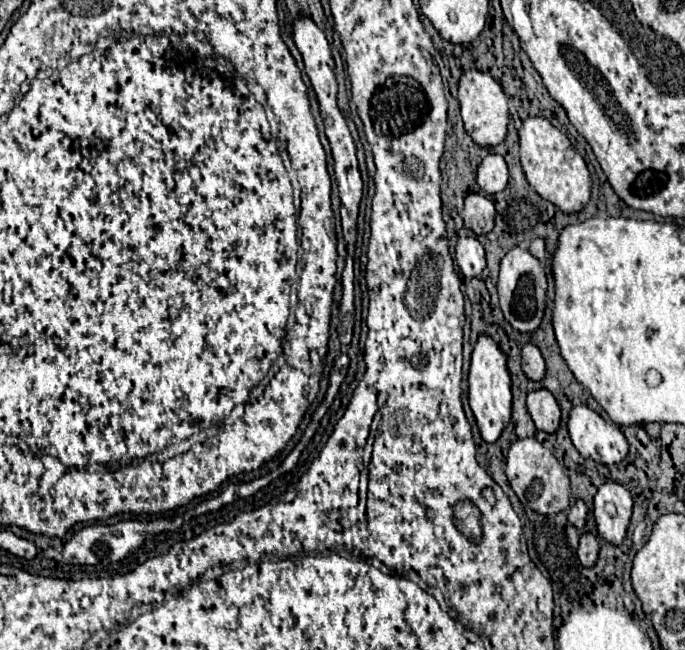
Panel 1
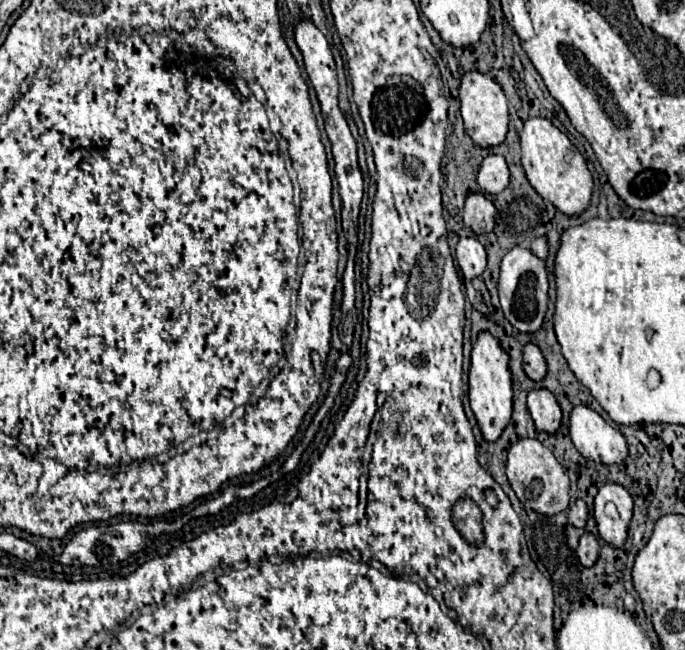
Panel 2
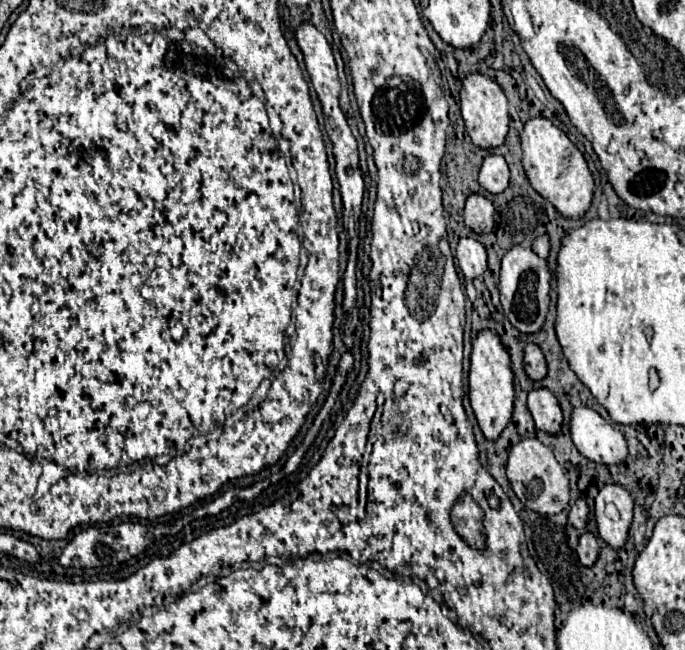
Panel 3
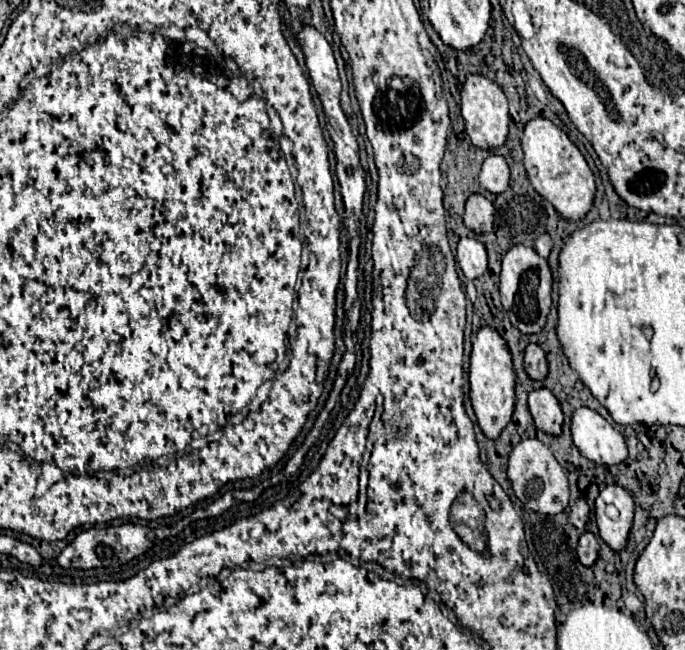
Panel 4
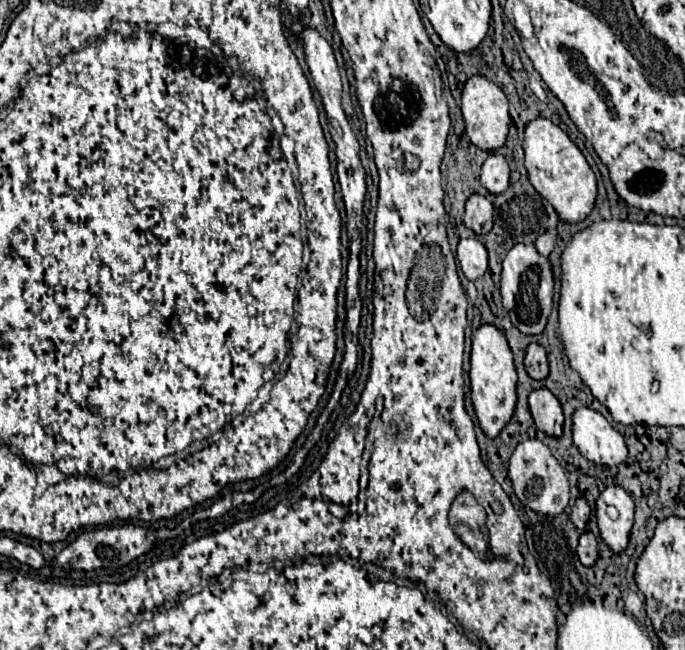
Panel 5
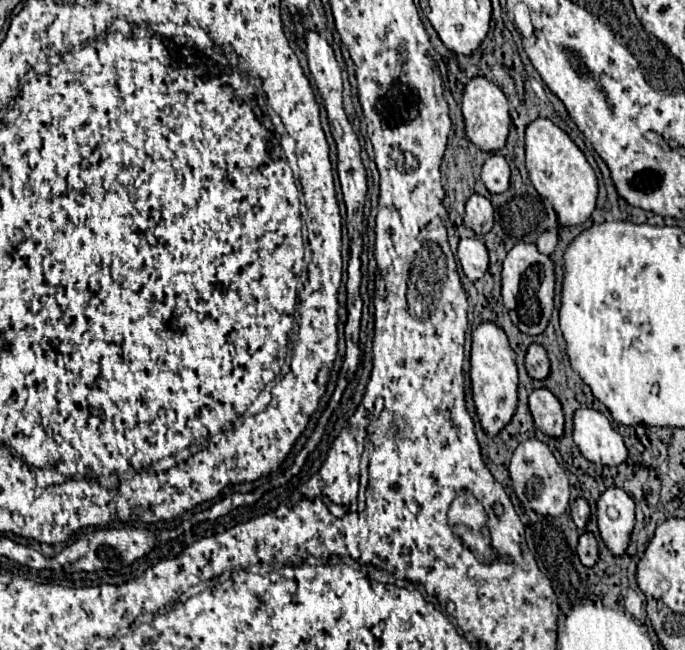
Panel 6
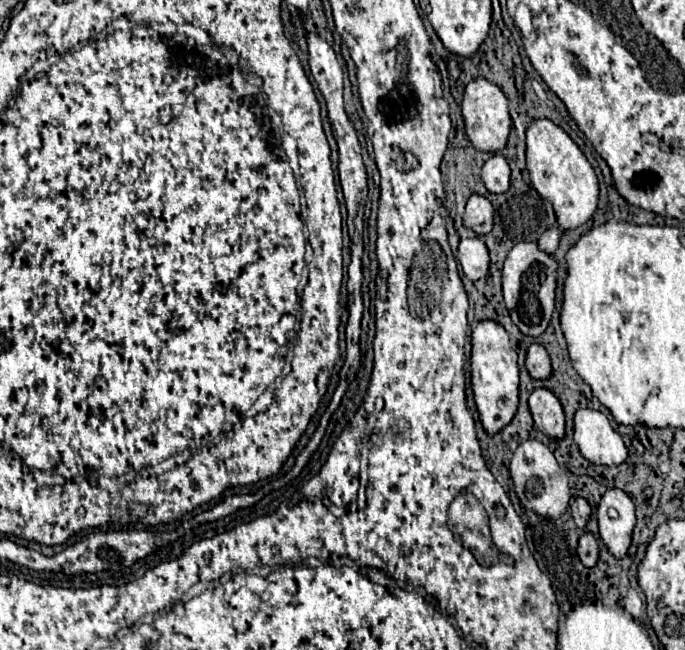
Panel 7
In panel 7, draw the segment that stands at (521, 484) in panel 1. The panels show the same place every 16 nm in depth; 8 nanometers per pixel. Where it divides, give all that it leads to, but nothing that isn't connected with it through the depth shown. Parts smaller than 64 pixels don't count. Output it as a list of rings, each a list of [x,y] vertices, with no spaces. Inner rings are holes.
[[[526,440],[522,442],[510,462],[510,478],[514,482],[514,492],[520,498],[524,508],[534,510],[540,516],[558,518],[566,512],[568,500],[570,500],[570,486],[566,470],[560,468],[550,448],[538,440]]]

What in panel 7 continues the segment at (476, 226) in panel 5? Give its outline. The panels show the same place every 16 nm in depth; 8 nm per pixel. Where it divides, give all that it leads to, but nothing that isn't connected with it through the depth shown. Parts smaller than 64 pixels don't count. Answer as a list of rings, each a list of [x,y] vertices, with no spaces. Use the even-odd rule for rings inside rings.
[[[472,194],[468,198],[466,212],[464,212],[464,226],[472,228],[476,234],[484,236],[492,230],[492,216],[494,216],[494,208],[484,196]]]

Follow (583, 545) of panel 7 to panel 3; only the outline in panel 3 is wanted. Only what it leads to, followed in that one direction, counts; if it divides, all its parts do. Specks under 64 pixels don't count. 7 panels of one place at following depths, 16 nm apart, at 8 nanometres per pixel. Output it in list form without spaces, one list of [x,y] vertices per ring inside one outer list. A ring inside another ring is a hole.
[[[586,532],[580,536],[580,544],[578,544],[576,552],[578,552],[578,558],[584,566],[592,566],[596,562],[598,550],[600,550],[600,546],[598,546],[598,540],[594,538],[594,534]]]

